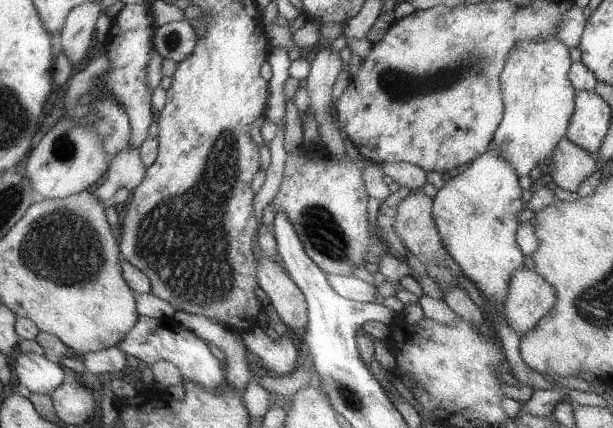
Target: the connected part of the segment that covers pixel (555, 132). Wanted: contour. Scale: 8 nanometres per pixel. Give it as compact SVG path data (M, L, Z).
M554 36L541 42L520 40L510 52L506 67L501 75L505 114L489 149L496 150L503 158L509 160L520 177L531 176L537 168L549 163L553 149L565 137L570 116L573 115L573 105L576 103L576 90L568 76L570 64L568 48Z

